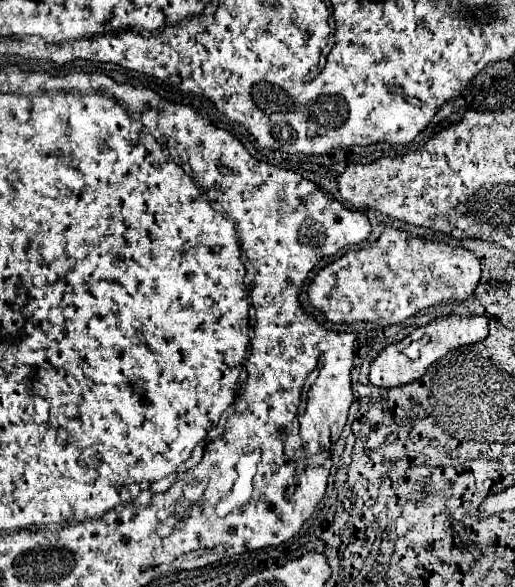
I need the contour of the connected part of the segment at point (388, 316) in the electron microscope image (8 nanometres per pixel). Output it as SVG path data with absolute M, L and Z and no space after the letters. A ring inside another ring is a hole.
M388 226L378 242L370 244L368 250L354 250L346 256L334 260L326 268L322 268L312 284L308 286L308 304L320 310L326 322L332 324L354 324L354 322L374 322L382 328L398 324L428 306L436 306L442 302L466 302L480 280L480 262L470 250L456 248L442 242L426 242L414 234L400 232L398 228Z

